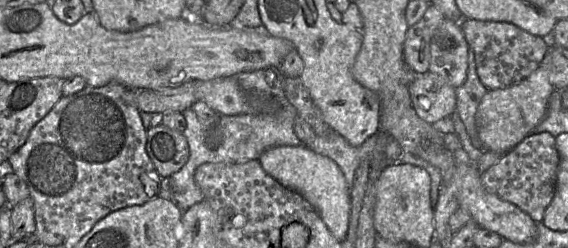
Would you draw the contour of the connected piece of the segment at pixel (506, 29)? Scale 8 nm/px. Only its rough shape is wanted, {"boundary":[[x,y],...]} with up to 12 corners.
{"boundary":[[464,19],[488,90],[527,78],[548,51],[506,22]]}

